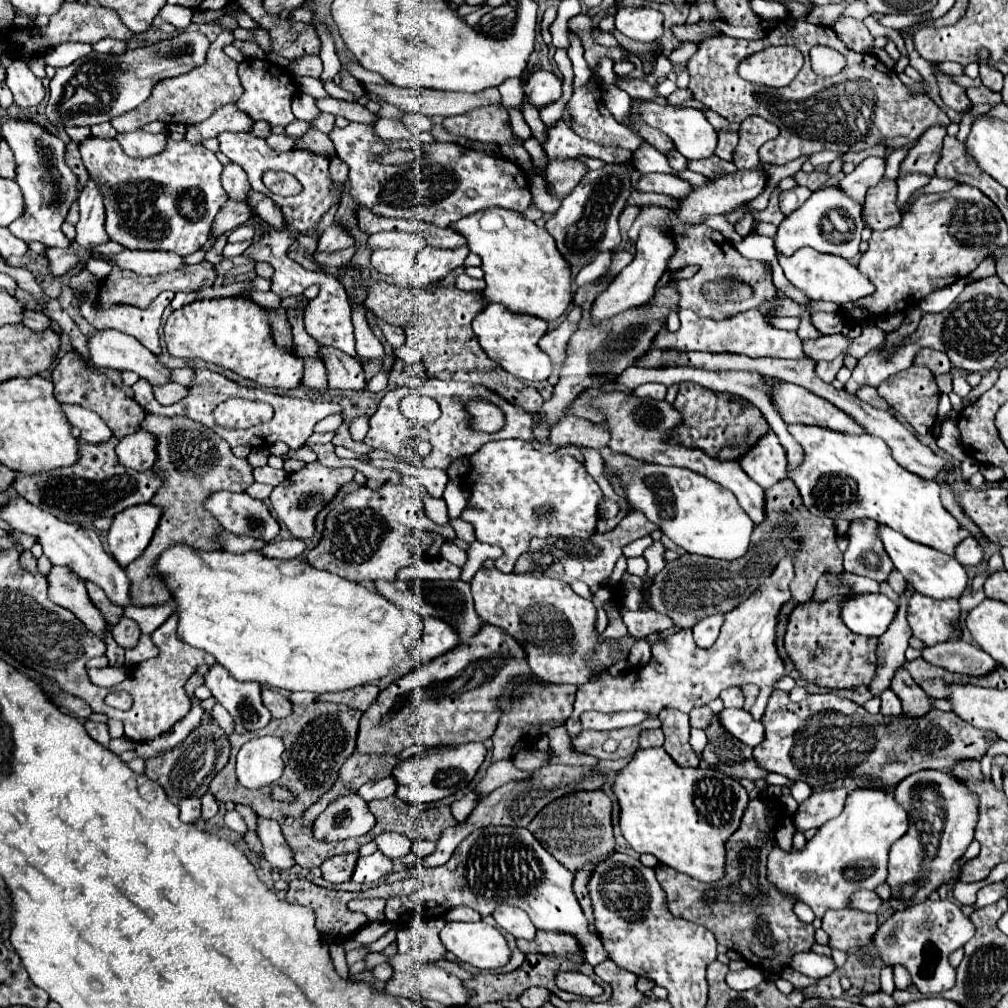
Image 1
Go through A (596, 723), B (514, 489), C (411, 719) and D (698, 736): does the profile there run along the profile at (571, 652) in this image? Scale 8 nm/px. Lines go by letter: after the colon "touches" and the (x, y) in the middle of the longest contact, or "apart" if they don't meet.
A: apart
B: touches (501, 570)
C: touches (517, 641)
D: apart

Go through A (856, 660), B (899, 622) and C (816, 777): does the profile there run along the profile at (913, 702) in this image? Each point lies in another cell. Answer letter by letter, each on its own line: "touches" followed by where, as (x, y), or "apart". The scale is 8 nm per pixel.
A: apart
B: touches (893, 674)
C: touches (917, 716)

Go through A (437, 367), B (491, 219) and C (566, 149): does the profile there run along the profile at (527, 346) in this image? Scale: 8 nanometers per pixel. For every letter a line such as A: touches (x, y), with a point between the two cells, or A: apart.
A: touches (490, 357)
B: touches (516, 311)
C: apart

